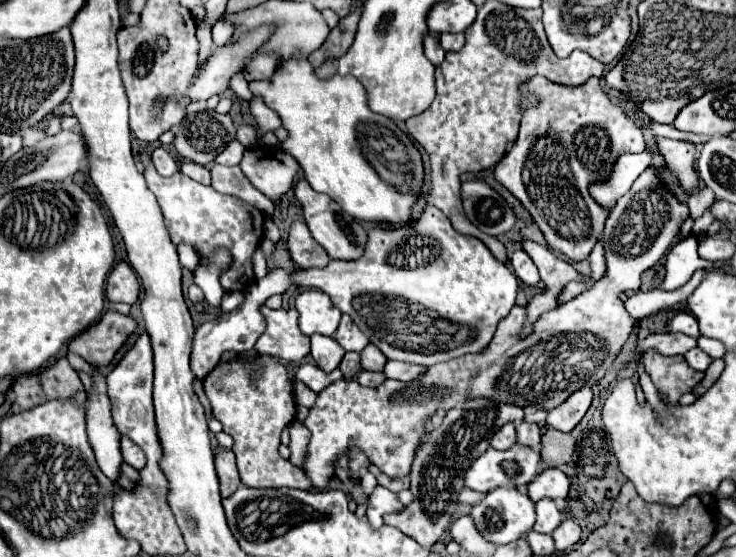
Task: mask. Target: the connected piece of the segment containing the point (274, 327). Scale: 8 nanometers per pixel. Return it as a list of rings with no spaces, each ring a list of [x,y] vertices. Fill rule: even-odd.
[[[263,307],[267,321],[267,331],[257,341],[255,349],[259,353],[279,357],[285,361],[303,361],[309,355],[309,337],[305,337],[297,325],[297,309],[269,309]]]

